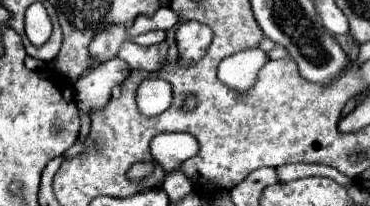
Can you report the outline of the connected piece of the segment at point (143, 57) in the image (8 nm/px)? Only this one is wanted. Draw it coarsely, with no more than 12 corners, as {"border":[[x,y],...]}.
{"border":[[123,42],[119,58],[137,70],[161,70],[167,44]]}

